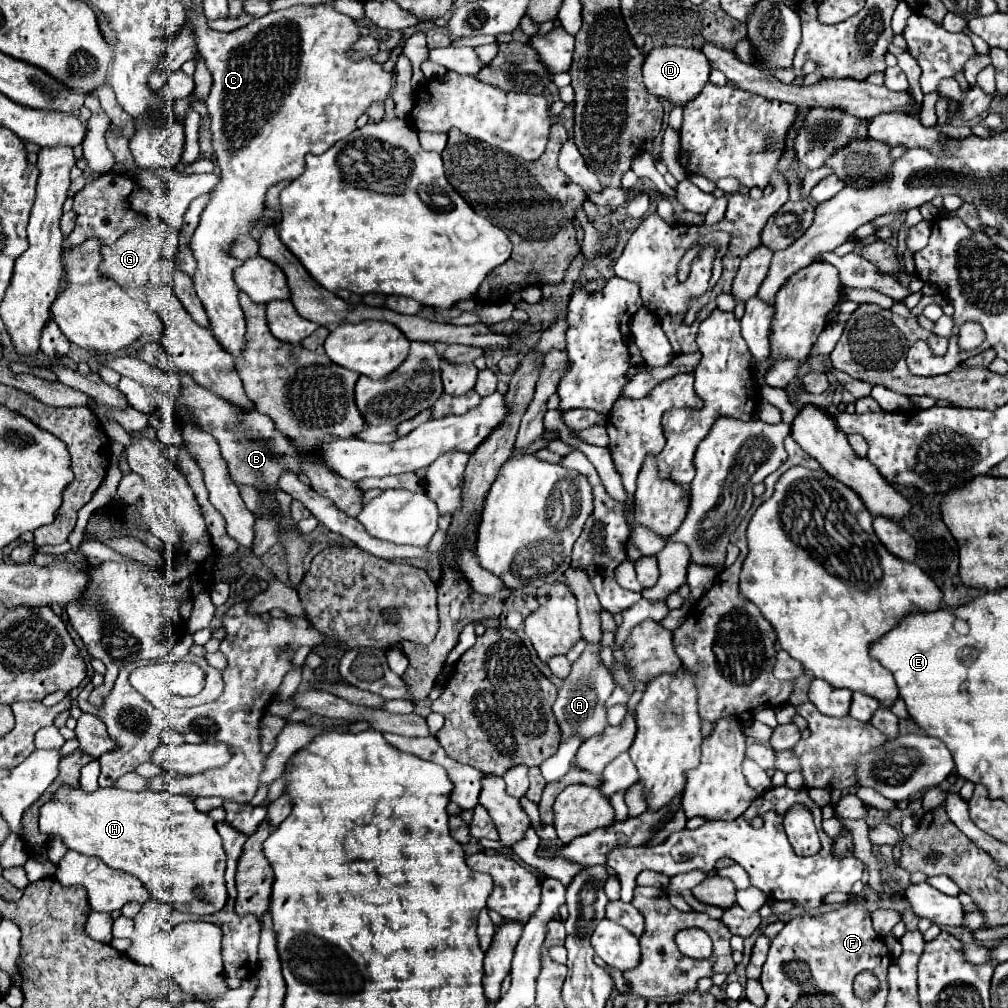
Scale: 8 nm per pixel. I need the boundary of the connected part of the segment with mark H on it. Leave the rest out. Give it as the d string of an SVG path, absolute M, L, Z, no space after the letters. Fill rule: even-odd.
M108 787L108 789L96 789L94 793L86 793L82 789L60 789L52 801L44 803L40 807L40 831L46 833L46 835L52 835L52 837L62 837L62 841L66 843L68 849L74 849L78 853L84 853L84 855L94 855L94 857L100 857L110 869L120 869L120 871L126 871L134 877L138 877L144 887L150 891L152 899L158 899L162 903L168 903L170 907L174 907L176 911L184 911L184 913L196 913L196 915L210 915L210 913L216 913L220 911L224 905L226 905L226 881L224 881L224 869L226 869L226 853L222 849L222 839L216 831L216 823L206 815L206 813L200 813L192 799L188 797L178 797L174 793L166 793L166 791L140 791L140 793L134 793L134 791L122 791L122 789L114 789L114 787Z

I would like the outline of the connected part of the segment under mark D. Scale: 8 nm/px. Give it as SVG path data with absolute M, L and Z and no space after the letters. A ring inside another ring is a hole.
M660 47L650 51L650 57L646 57L644 67L644 83L646 89L656 95L662 97L666 101L670 101L672 105L680 105L684 107L688 101L692 101L708 83L708 75L710 75L710 63L706 59L706 55L698 49L686 49L686 47Z

